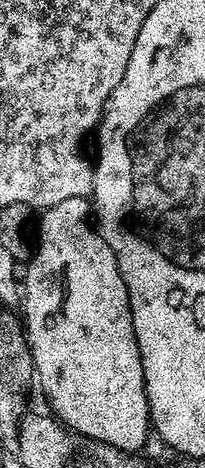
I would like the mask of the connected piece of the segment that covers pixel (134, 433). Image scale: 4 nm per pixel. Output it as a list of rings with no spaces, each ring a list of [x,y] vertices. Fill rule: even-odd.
[[[85,197],[76,199],[64,199],[64,203],[56,203],[53,207],[45,210],[41,214],[42,222],[38,225],[38,246],[33,246],[32,256],[29,258],[30,266],[24,273],[24,296],[20,301],[21,316],[24,318],[24,328],[26,330],[26,342],[30,344],[30,354],[34,360],[34,372],[36,374],[36,385],[42,388],[42,393],[46,396],[46,401],[50,404],[49,412],[62,422],[67,430],[75,434],[83,433],[86,437],[91,437],[91,442],[100,445],[111,445],[117,449],[127,451],[138,451],[145,446],[146,434],[151,432],[150,424],[150,404],[146,398],[146,388],[144,387],[144,375],[142,371],[142,360],[138,351],[138,344],[134,338],[134,328],[132,327],[132,315],[130,314],[130,296],[126,290],[126,284],[122,278],[122,272],[118,269],[116,255],[97,228],[92,224],[92,205]]]

